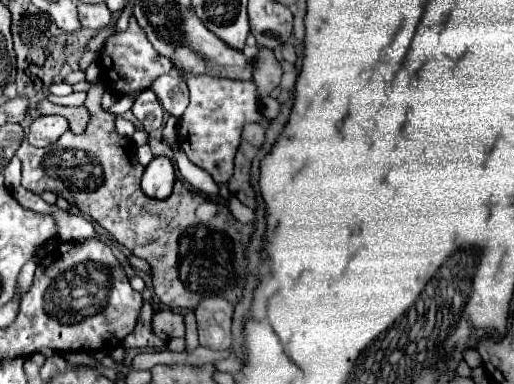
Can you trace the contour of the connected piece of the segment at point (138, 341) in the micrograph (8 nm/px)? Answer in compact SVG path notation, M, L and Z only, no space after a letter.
M145 302L135 330L129 336L125 336L125 340L123 340L123 348L143 348L143 346L163 348L165 346L165 342L159 336L155 336L153 328L151 328L151 318L153 318L153 308L149 302Z

